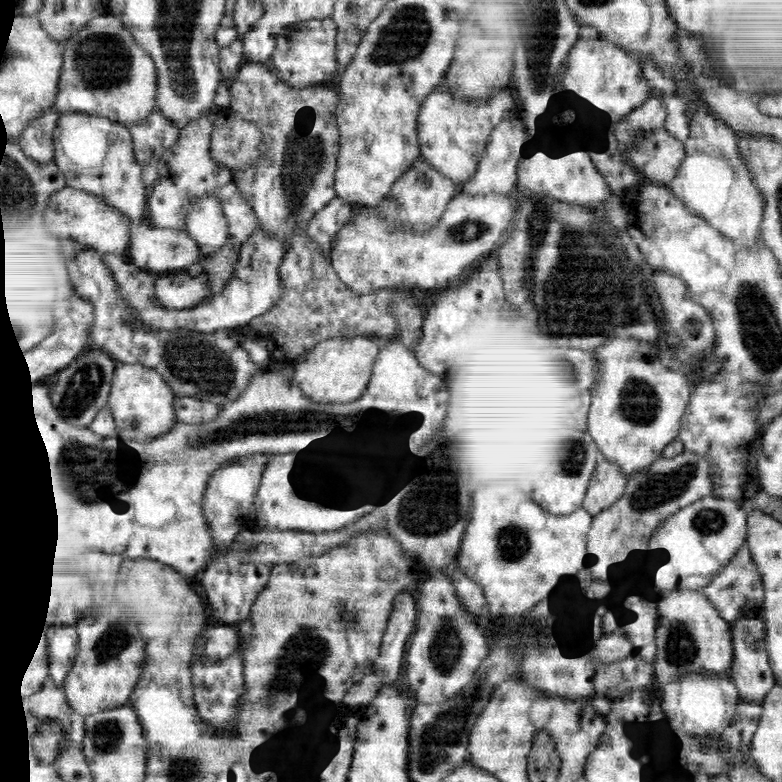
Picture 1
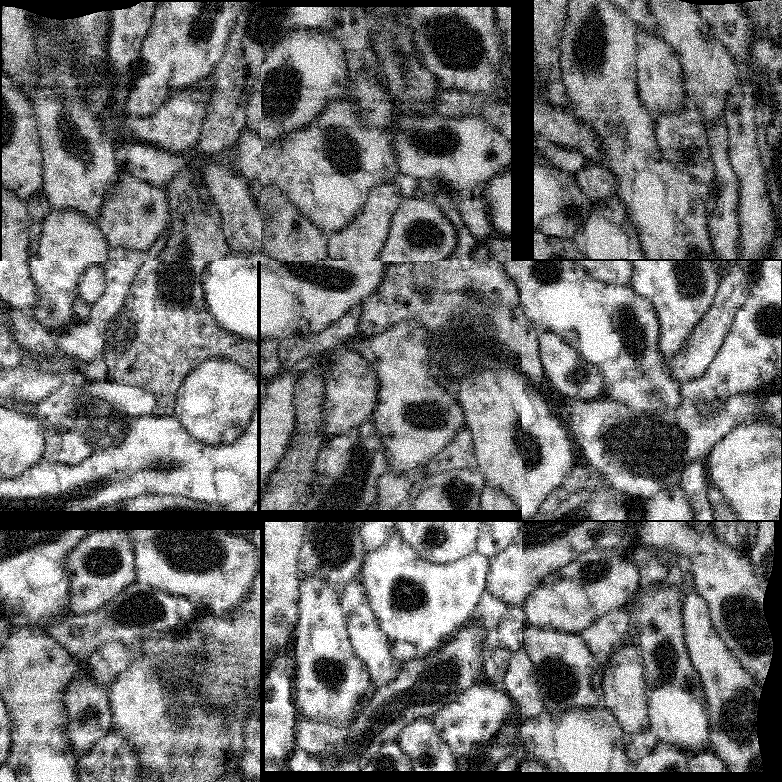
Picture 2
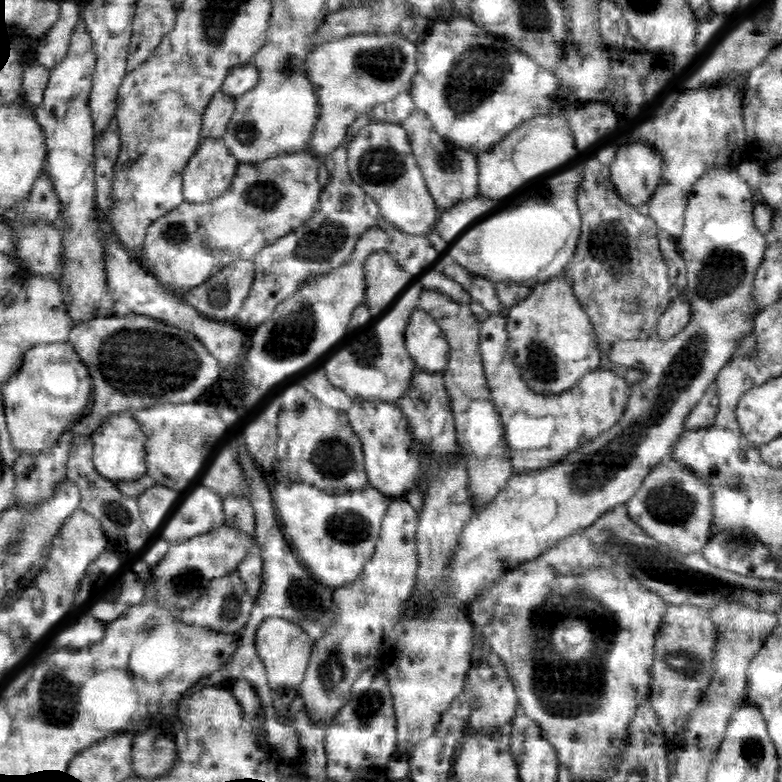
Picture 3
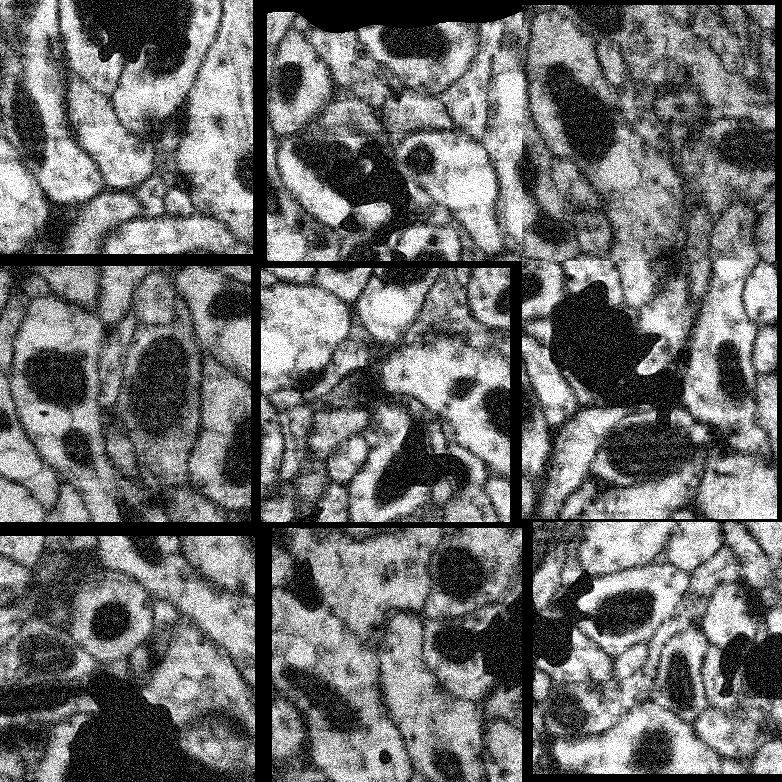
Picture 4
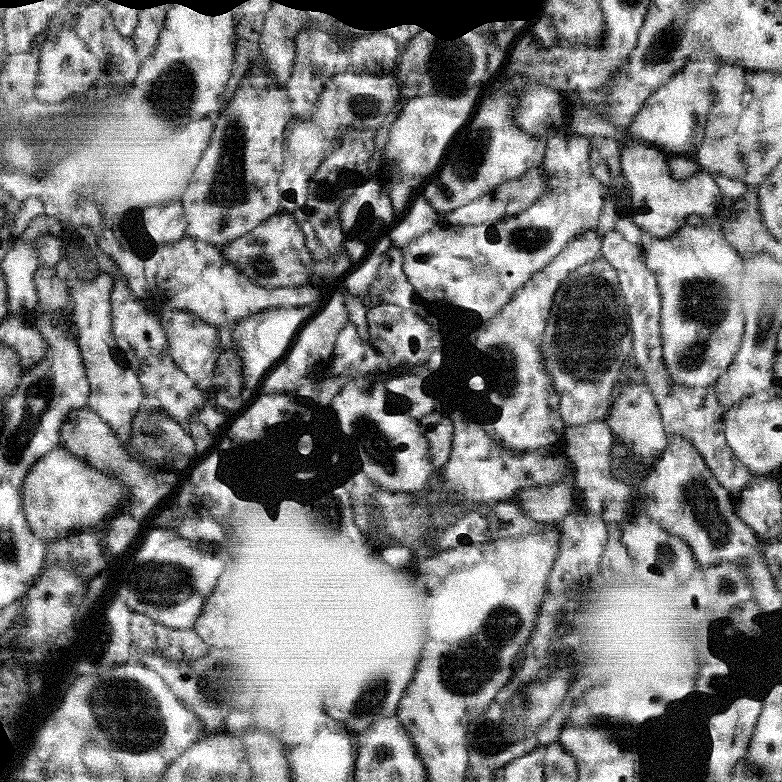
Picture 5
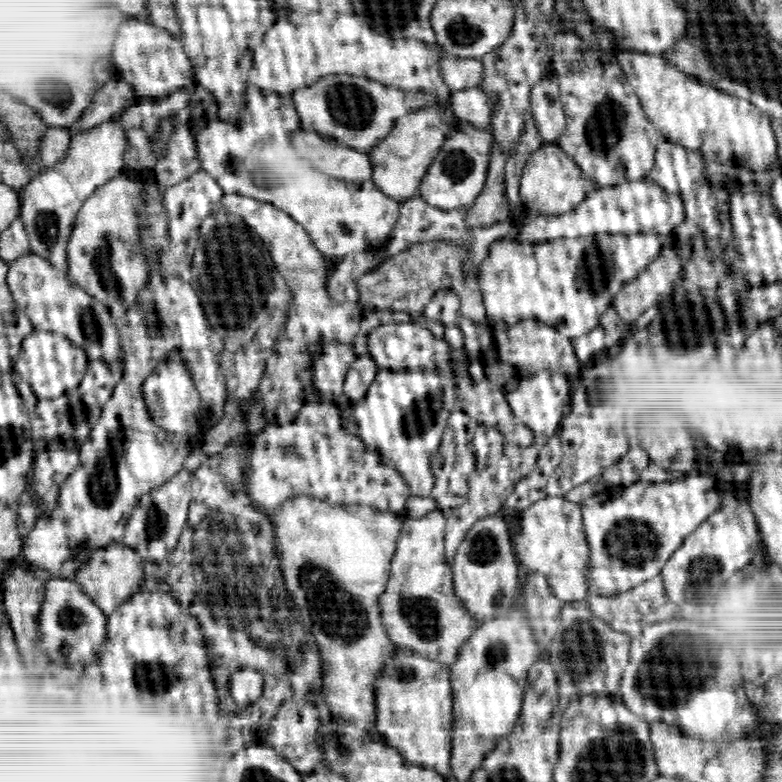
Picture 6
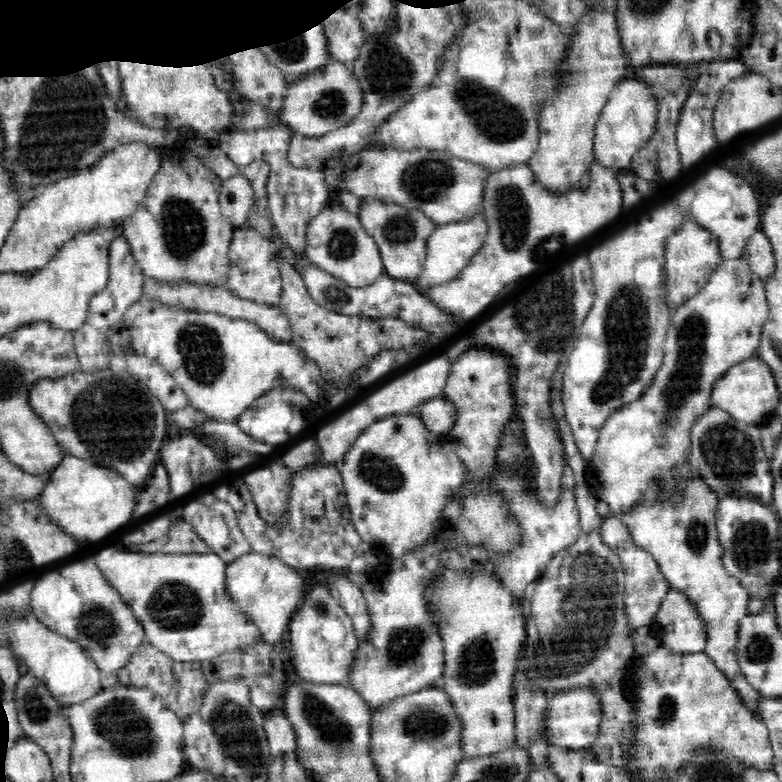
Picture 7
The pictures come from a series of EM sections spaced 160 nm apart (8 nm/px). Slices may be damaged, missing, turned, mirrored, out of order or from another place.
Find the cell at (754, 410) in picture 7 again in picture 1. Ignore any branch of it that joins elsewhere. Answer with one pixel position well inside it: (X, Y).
(141, 403)

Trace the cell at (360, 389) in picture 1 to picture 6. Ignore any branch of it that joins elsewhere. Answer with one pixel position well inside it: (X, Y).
(283, 388)

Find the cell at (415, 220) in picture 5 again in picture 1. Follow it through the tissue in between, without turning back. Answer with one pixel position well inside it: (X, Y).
(495, 173)

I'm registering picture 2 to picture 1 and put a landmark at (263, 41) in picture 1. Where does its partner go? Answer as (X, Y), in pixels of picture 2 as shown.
(152, 105)

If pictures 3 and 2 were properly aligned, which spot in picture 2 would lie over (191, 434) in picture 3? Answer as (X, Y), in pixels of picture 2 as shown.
(593, 503)

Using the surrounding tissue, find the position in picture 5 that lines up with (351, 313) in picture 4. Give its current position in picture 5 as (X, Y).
(390, 257)

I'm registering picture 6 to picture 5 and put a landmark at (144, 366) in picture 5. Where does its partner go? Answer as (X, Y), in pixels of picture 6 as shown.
(694, 305)

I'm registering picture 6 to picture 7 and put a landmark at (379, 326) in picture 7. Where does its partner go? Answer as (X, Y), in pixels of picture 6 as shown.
(418, 240)

